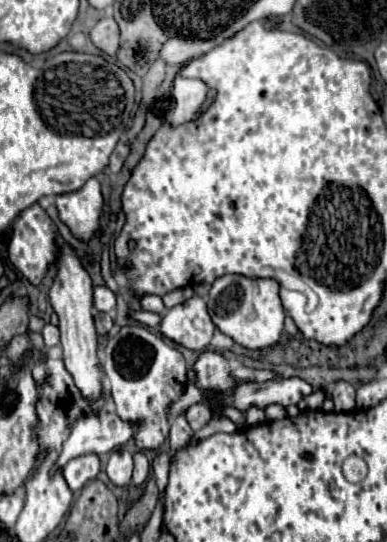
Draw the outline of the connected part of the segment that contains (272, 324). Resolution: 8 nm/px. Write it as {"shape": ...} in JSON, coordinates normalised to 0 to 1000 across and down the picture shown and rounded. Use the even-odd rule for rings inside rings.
{"shape":[[[589,506],[553,517],[537,554],[537,579],[584,620],[641,642],[687,642],[713,635],[713,627],[724,627],[739,583],[718,546],[718,524],[708,517],[636,513],[620,506]]]}

